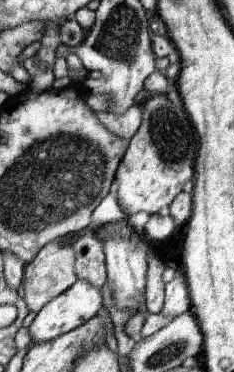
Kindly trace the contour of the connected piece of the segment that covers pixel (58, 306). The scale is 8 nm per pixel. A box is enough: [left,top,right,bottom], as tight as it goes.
[29,280,102,344]

